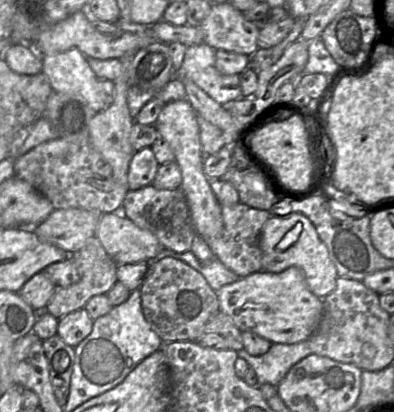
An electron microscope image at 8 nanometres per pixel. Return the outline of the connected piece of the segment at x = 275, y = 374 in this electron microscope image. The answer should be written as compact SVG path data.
M308 340L295 344L273 343L261 356L252 356L244 349L237 351L237 356L256 372L258 387L263 384L277 386L293 365L311 354Z

